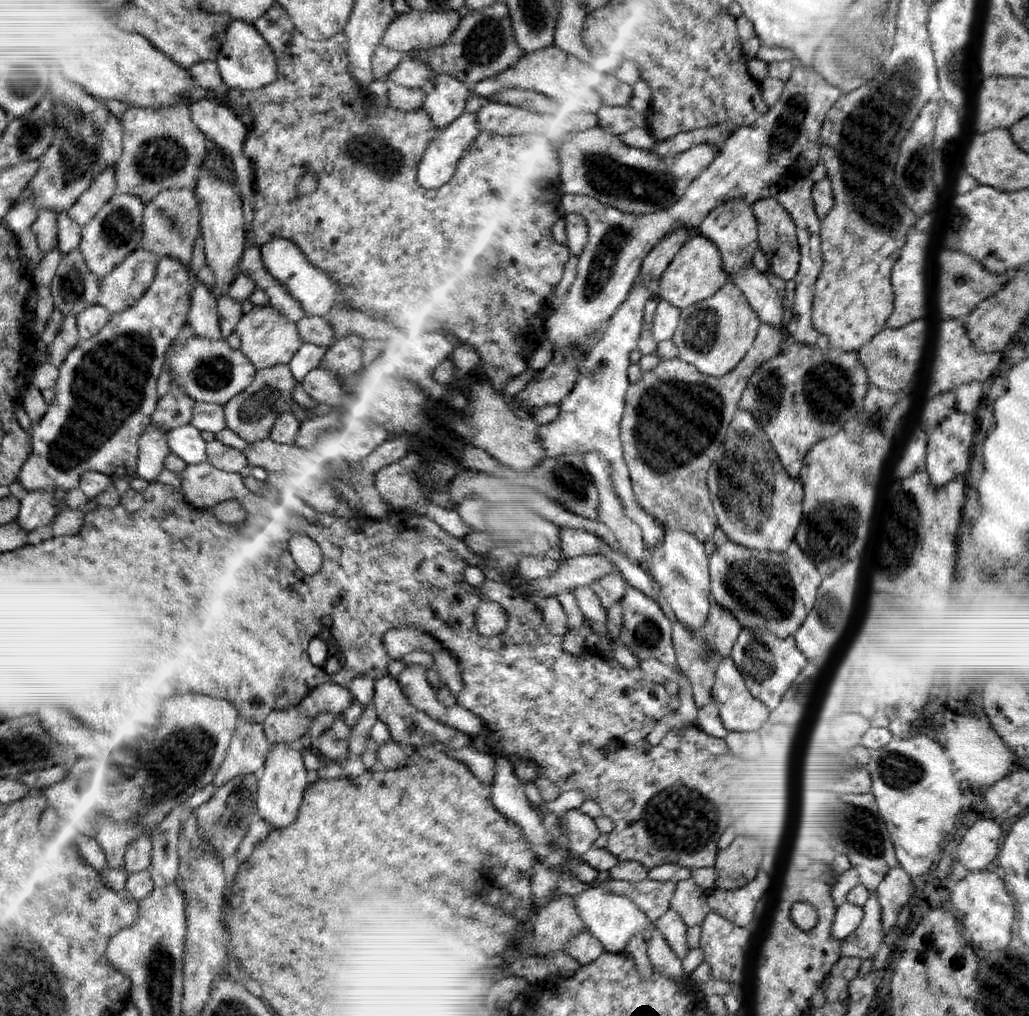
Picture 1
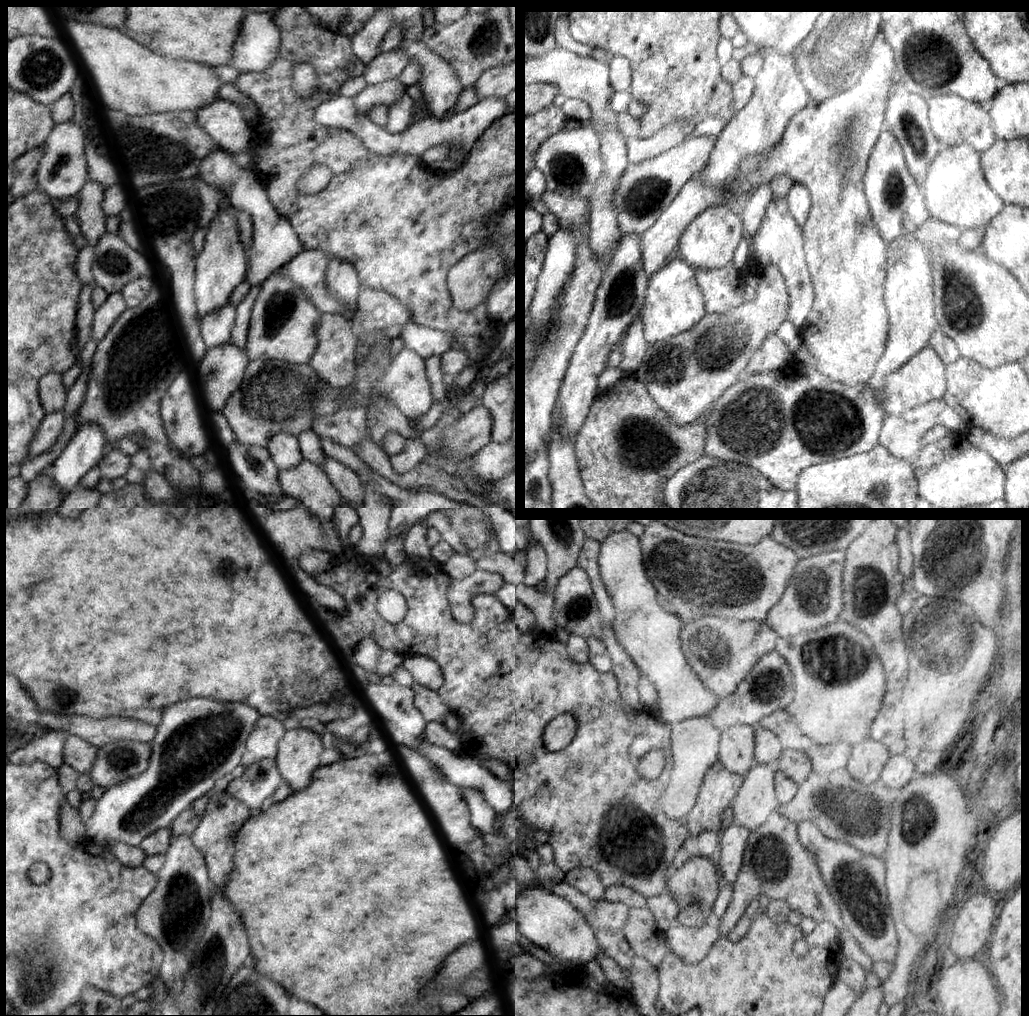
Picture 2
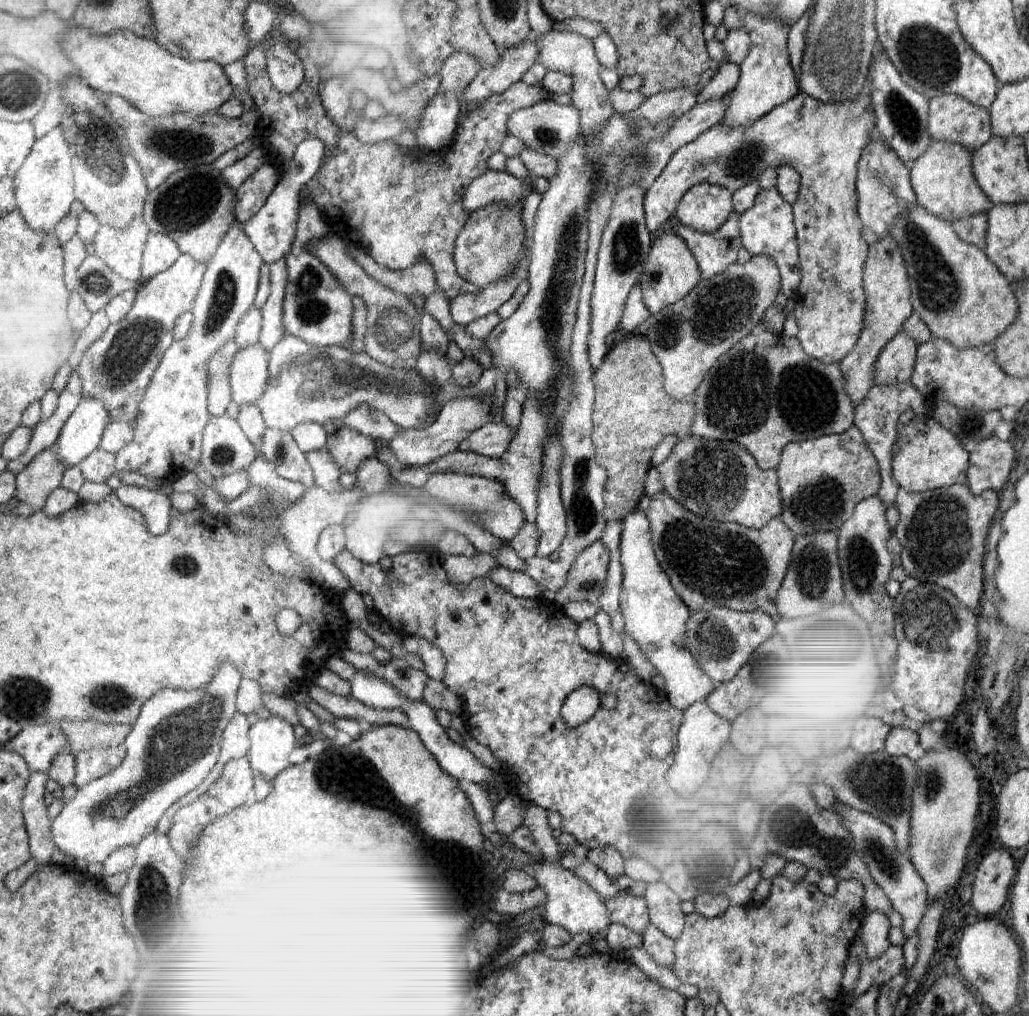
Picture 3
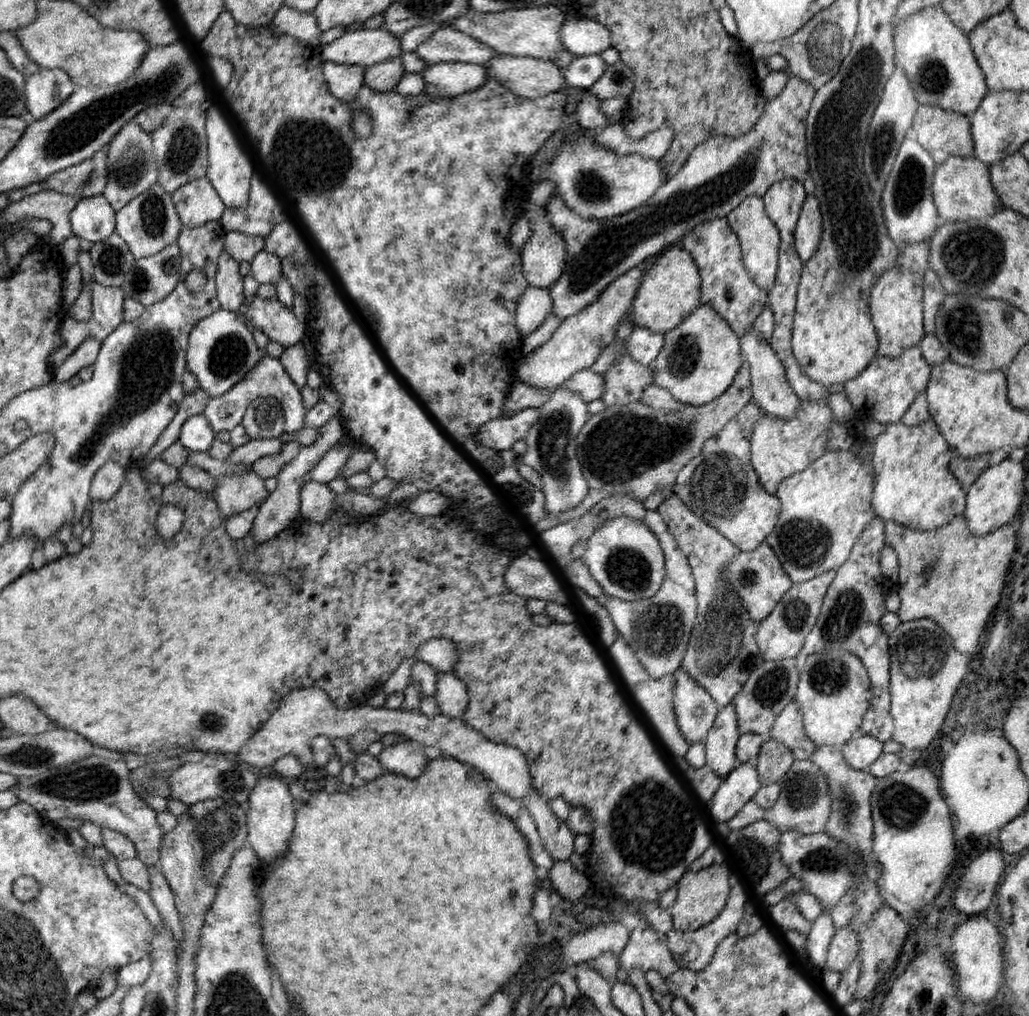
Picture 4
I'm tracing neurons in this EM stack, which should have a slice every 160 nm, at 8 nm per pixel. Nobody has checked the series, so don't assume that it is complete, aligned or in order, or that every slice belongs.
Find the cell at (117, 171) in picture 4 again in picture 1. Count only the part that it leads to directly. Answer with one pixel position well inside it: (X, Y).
(102, 191)

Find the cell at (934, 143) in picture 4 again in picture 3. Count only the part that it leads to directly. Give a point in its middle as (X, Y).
(953, 119)

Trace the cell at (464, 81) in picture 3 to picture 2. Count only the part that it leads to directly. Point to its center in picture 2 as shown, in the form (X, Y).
(585, 78)

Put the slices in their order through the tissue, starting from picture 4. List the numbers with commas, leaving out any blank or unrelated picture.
4, 1, 2, 3

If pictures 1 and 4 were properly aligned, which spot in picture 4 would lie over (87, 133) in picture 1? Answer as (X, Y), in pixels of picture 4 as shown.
(108, 140)

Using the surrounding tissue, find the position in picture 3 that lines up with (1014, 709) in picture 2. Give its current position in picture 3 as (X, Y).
(1011, 686)

